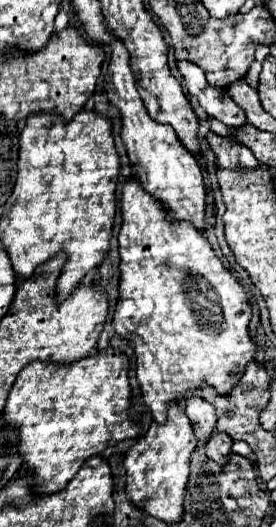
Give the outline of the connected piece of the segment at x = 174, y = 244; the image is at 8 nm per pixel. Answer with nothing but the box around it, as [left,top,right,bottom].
[112,177,256,423]

